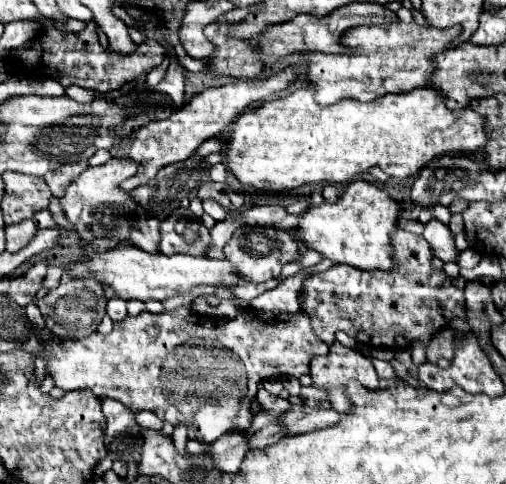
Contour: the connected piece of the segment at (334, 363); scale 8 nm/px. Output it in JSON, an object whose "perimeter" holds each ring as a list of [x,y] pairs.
{"perimeter":[[[335,341],[331,345],[327,355],[311,359],[311,379],[313,379],[315,387],[321,387],[321,389],[329,391],[329,401],[331,401],[333,409],[339,411],[339,413],[349,413],[349,409],[351,409],[351,401],[347,401],[347,381],[357,379],[367,389],[377,389],[379,387],[379,377],[377,377],[375,367],[371,365],[371,361],[367,357],[363,357],[359,351],[341,345],[339,341]]]}

